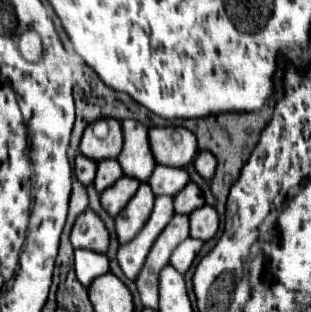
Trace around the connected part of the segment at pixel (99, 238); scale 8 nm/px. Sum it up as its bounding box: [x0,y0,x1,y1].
[70,210,110,252]

